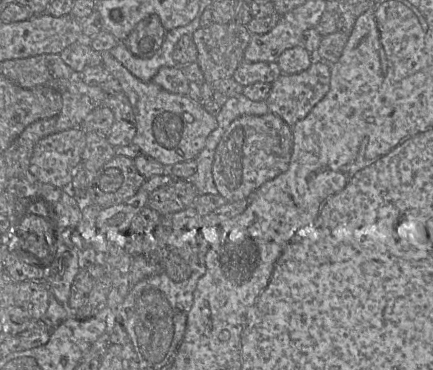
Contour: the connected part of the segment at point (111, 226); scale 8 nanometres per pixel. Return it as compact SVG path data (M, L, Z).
M169 171L163 175L155 175L146 179L138 192L127 201L100 209L91 246L100 255L106 255L111 244L119 242L119 237L129 232L132 220L148 205L150 194L173 179Z

